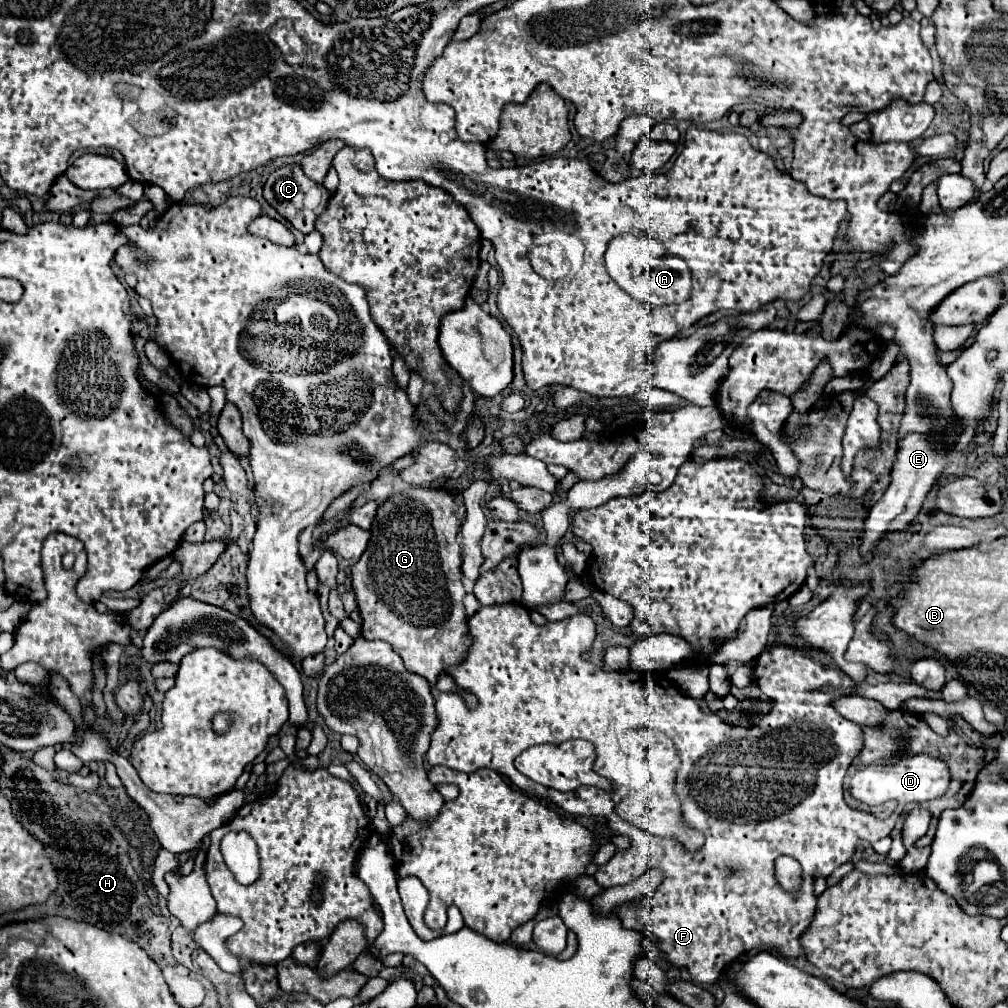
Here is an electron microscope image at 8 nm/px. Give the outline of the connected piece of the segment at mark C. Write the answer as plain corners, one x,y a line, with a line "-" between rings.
288,164
288,166
282,166
278,170
274,170
266,184
264,184
264,198
286,218
292,222
294,228
298,228
300,232
304,234
310,234
314,230
314,224
318,220
318,216
322,216
322,212
326,212
326,204
328,204
328,198
330,194
326,192
324,186
312,182
300,164

